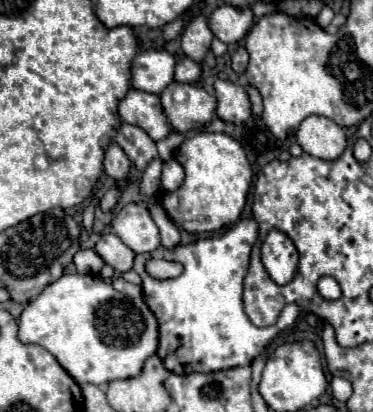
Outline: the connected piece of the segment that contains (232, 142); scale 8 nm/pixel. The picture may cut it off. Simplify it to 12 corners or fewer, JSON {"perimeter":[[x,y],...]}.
{"perimeter":[[196,133],[186,179],[162,197],[188,233],[238,221],[252,183],[240,143]]}

